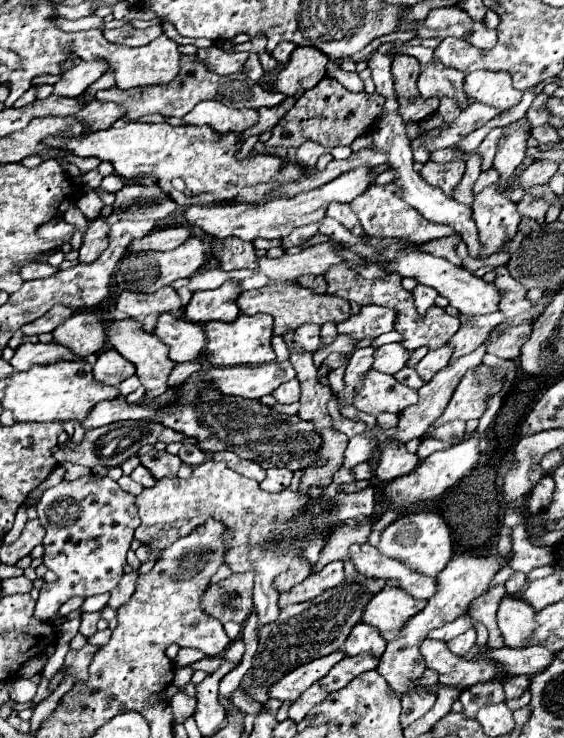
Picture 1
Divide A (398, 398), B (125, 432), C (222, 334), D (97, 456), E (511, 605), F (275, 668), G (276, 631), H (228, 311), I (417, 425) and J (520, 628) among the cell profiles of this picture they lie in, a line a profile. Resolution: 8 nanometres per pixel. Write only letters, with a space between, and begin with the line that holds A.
A
B D
C
E J
F G
H
I

